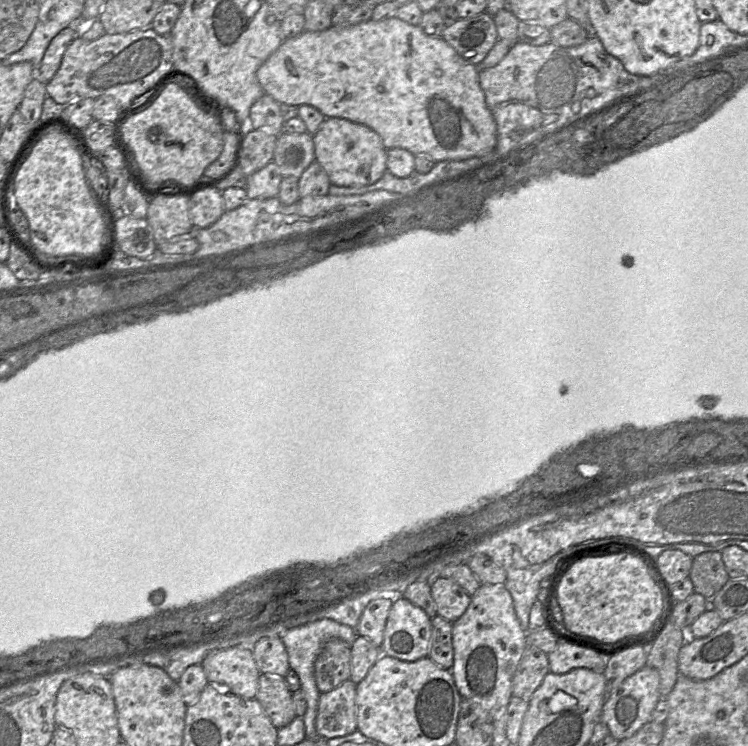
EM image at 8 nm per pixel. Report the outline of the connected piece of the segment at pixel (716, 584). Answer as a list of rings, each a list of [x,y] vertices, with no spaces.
[[[705,552],[696,556],[693,559],[689,579],[695,593],[709,601],[712,600],[730,579],[721,552]]]

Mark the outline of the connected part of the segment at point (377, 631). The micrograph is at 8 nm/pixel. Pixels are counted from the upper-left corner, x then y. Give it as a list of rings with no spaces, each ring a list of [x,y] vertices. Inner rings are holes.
[[[379,598],[372,600],[364,608],[356,629],[359,636],[367,638],[374,646],[381,648],[384,629],[393,600]]]

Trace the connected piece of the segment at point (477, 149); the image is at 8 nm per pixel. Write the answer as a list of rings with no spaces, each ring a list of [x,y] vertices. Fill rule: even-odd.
[[[391,17],[384,20],[369,19],[347,27],[331,26],[322,31],[304,30],[295,37],[283,40],[278,49],[259,67],[256,76],[264,93],[274,98],[279,104],[313,106],[326,118],[344,118],[371,128],[381,137],[386,149],[403,148],[414,156],[427,155],[438,162],[482,156],[491,152],[496,145],[496,122],[487,107],[484,92],[479,84],[479,70],[478,66],[465,62],[441,36],[430,37],[423,32],[419,25],[411,25],[397,17]]]

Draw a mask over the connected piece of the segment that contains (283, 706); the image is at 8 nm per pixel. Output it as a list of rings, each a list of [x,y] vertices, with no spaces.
[[[260,674],[256,699],[277,729],[288,725],[296,717],[292,693],[284,677]]]

